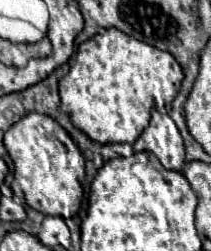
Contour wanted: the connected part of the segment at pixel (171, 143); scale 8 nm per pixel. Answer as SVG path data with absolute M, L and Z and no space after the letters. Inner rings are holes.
M151 112L149 126L143 130L139 140L133 144L135 152L153 152L163 168L181 172L185 164L185 146L175 122L167 114Z

